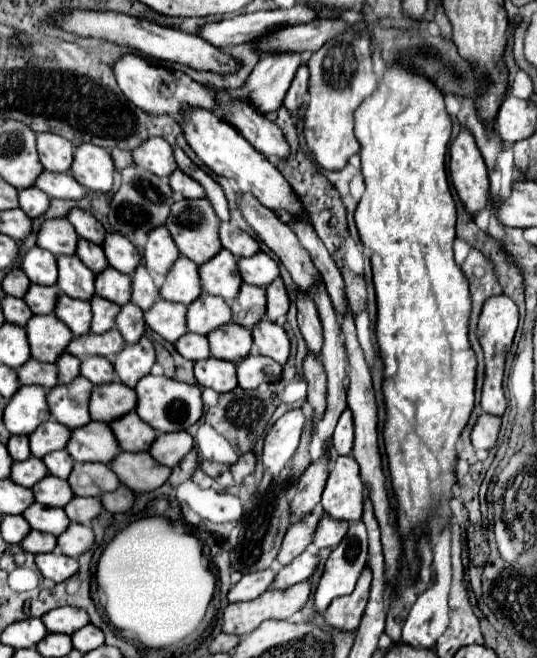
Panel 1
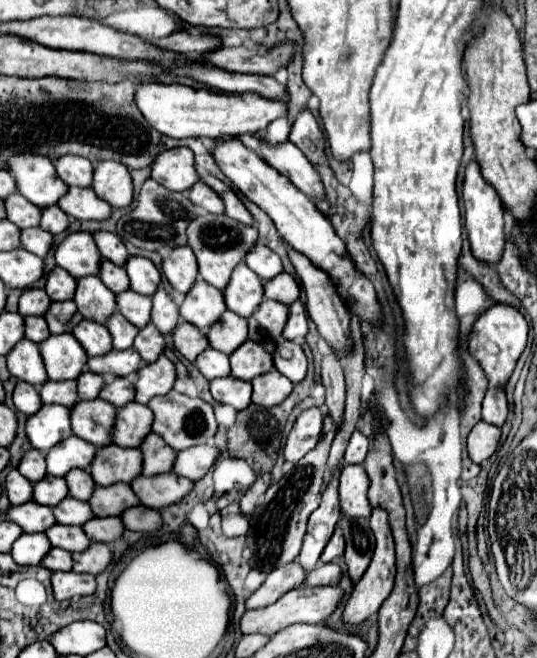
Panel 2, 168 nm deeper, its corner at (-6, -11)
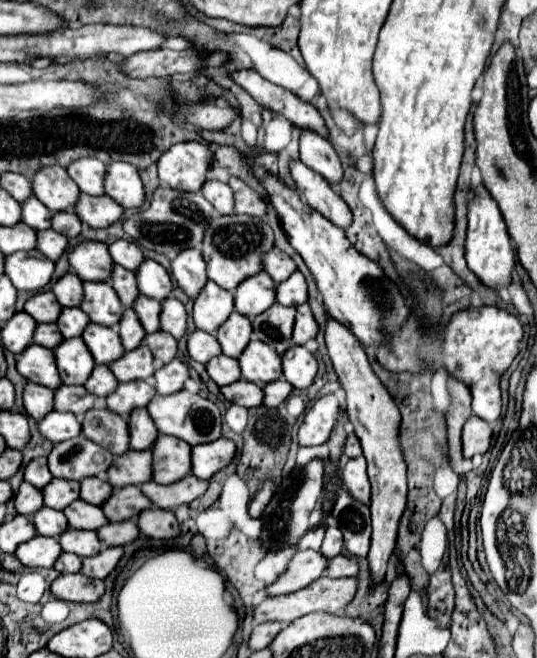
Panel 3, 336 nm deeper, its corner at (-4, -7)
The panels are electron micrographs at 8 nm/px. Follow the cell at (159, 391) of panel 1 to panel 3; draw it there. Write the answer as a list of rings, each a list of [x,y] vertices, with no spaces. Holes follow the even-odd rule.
[[[185,389],[173,393],[173,395],[155,395],[149,405],[147,411],[151,415],[151,419],[155,421],[159,433],[163,435],[173,435],[177,439],[187,441],[189,445],[199,445],[199,443],[211,443],[215,439],[221,437],[221,413],[219,407],[211,401],[205,399],[201,395],[193,395]]]

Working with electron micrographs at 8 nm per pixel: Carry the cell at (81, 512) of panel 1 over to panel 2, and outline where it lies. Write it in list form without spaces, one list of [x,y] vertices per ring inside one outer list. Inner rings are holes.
[[[95,517],[95,519],[91,519],[91,523],[83,525],[83,531],[95,543],[111,543],[123,535],[125,525],[119,517],[105,517],[105,519]]]

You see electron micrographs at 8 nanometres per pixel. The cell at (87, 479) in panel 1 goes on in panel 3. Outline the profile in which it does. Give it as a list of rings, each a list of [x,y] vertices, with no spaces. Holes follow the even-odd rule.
[[[137,485],[113,489],[113,495],[101,505],[109,521],[135,519],[143,509],[149,509],[149,507],[151,507],[151,501],[141,493]]]

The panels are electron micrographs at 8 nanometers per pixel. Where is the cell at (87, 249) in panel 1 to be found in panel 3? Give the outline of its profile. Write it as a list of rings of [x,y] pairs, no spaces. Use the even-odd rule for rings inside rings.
[[[113,265],[113,273],[111,273],[111,285],[113,289],[117,291],[121,303],[125,307],[131,307],[135,297],[139,295],[139,289],[137,289],[137,281],[135,281],[135,273],[121,267],[121,265]]]

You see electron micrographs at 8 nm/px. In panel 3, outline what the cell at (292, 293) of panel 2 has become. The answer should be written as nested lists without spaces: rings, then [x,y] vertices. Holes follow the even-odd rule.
[[[295,271],[289,279],[277,283],[277,303],[297,307],[305,301],[307,301],[307,285],[301,271]]]

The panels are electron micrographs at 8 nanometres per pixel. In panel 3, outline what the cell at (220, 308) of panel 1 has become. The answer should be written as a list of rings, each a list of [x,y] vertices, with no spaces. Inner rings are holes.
[[[233,311],[229,315],[229,319],[217,329],[215,337],[217,337],[221,349],[223,349],[223,353],[227,357],[239,357],[241,351],[249,343],[249,337],[251,337],[251,321],[245,315]]]

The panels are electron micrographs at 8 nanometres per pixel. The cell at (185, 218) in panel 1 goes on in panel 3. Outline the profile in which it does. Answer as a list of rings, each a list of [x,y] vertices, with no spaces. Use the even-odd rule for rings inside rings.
[[[249,215],[213,217],[209,221],[209,227],[205,227],[205,239],[201,247],[201,255],[207,263],[207,277],[215,281],[219,287],[235,291],[243,279],[263,269],[261,259],[271,247],[273,247],[273,231],[263,219]]]

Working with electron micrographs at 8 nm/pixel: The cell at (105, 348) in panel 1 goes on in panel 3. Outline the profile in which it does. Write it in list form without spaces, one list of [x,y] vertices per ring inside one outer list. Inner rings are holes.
[[[139,345],[133,351],[125,351],[123,357],[109,363],[109,369],[119,381],[133,381],[133,379],[147,379],[155,373],[153,355],[149,347]]]

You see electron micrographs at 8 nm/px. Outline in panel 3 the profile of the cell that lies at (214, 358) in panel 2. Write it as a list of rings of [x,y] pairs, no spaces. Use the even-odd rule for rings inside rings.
[[[219,355],[217,359],[211,359],[207,365],[205,365],[209,377],[219,385],[229,385],[237,379],[241,379],[241,371],[239,371],[239,363],[237,359],[231,359],[227,355]]]

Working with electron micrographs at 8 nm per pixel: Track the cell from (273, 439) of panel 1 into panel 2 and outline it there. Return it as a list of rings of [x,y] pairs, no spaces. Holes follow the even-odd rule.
[[[311,407],[297,417],[283,445],[285,461],[299,461],[319,443],[323,431],[323,419],[325,419],[325,411],[321,407]]]

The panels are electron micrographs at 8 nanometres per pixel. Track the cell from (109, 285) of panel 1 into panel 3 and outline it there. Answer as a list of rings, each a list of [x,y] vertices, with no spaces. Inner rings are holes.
[[[139,295],[133,303],[133,311],[137,313],[137,317],[147,333],[155,333],[159,329],[159,311],[161,311],[159,301],[149,299],[145,295]]]

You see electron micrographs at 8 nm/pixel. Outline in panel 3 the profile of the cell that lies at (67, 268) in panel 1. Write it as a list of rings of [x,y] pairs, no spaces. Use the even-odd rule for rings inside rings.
[[[83,281],[83,301],[79,305],[93,323],[113,327],[119,323],[123,307],[109,281]]]

